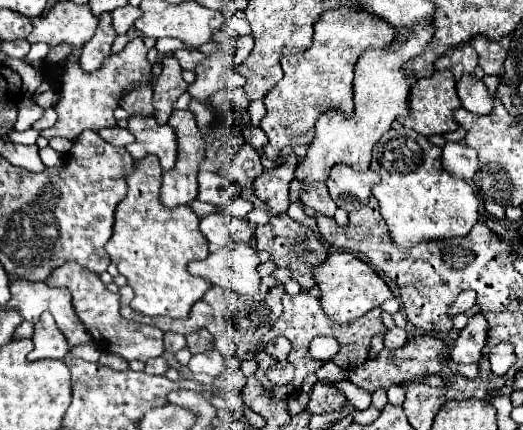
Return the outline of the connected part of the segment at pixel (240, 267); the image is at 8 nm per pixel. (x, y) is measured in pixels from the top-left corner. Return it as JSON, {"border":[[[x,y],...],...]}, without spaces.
{"border":[[[230,244],[212,252],[208,258],[190,262],[188,272],[208,278],[212,284],[238,294],[256,294],[260,276],[256,272],[260,260],[250,244]]]}

